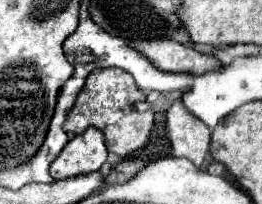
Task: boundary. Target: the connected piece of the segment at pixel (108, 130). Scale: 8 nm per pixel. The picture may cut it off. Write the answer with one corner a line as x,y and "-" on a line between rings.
97,68
87,76
85,86
77,96
75,106
71,108
71,114
67,114
67,122
63,124
63,128
67,130
67,134
77,136
89,126
95,126
105,134
107,150
123,158
143,148
143,144
149,140
153,122
155,122
153,112
135,110
133,104
141,100
145,100
145,94
135,86
135,80
131,74
127,74
121,68

